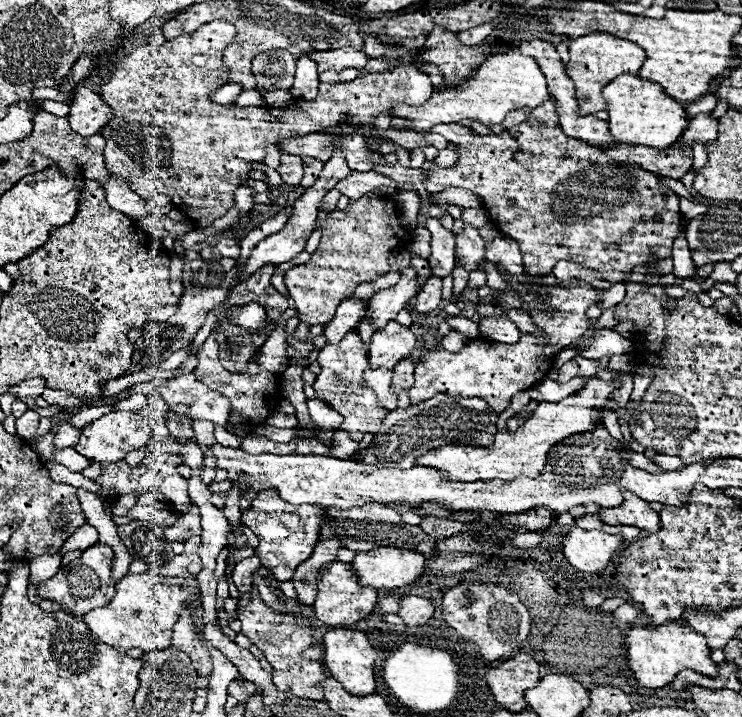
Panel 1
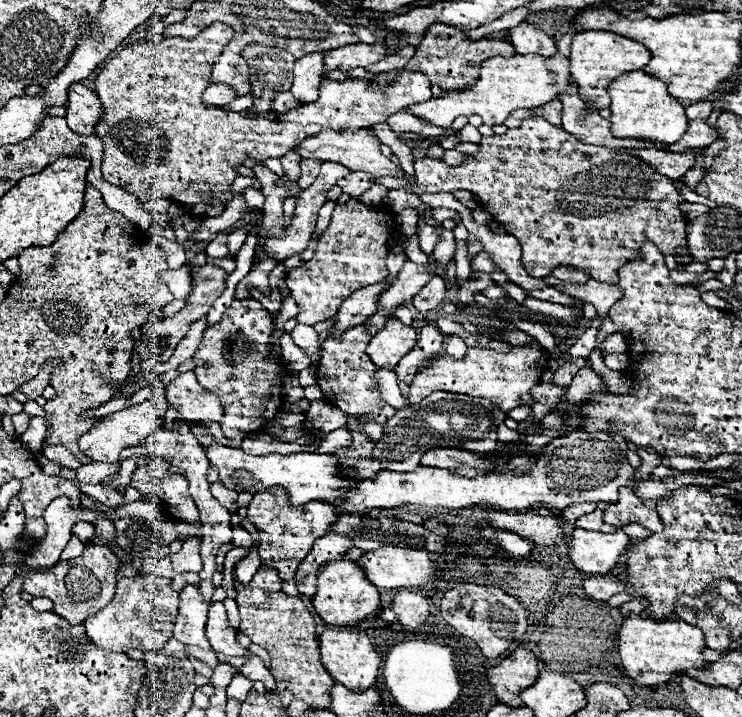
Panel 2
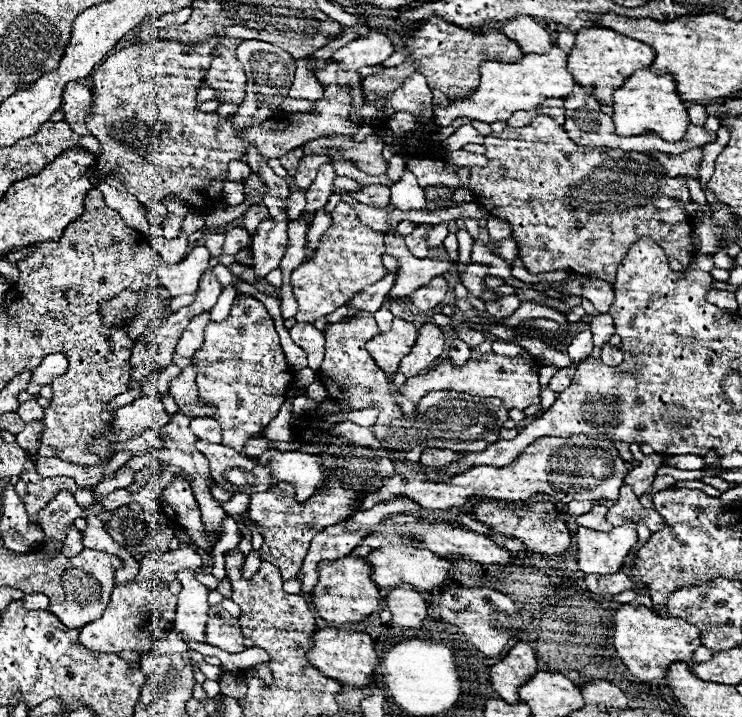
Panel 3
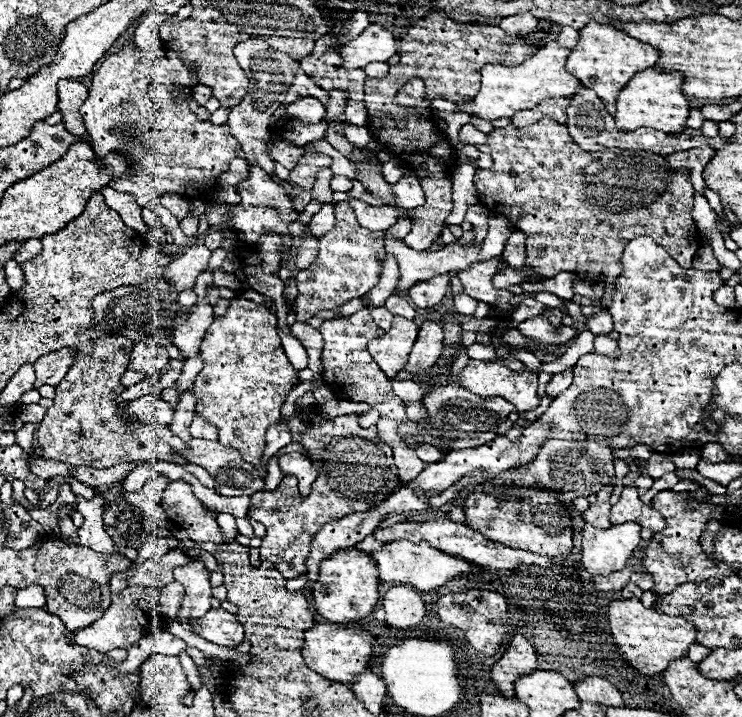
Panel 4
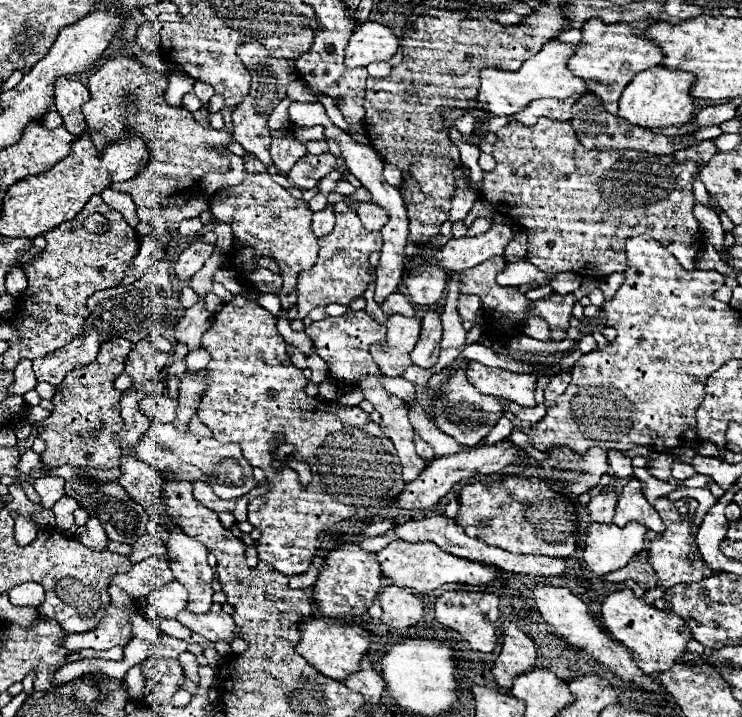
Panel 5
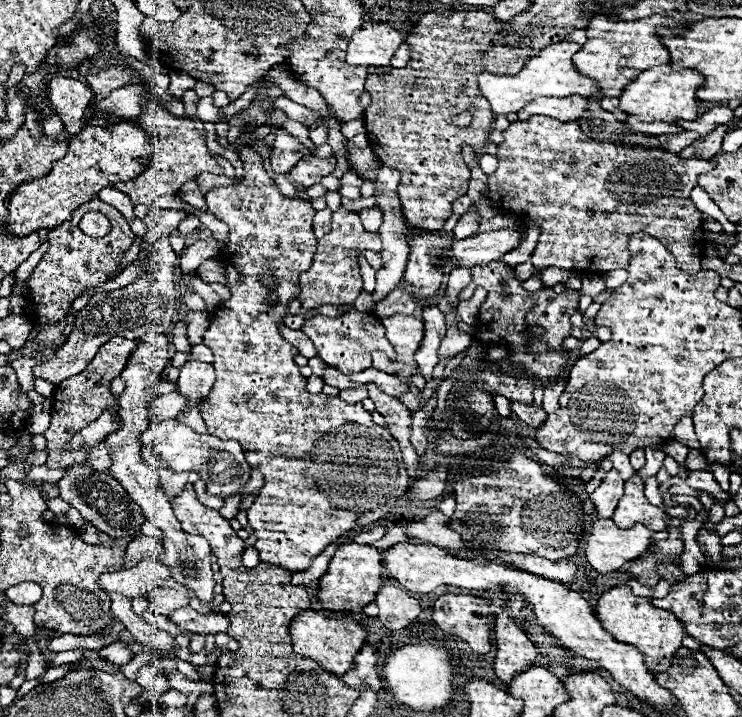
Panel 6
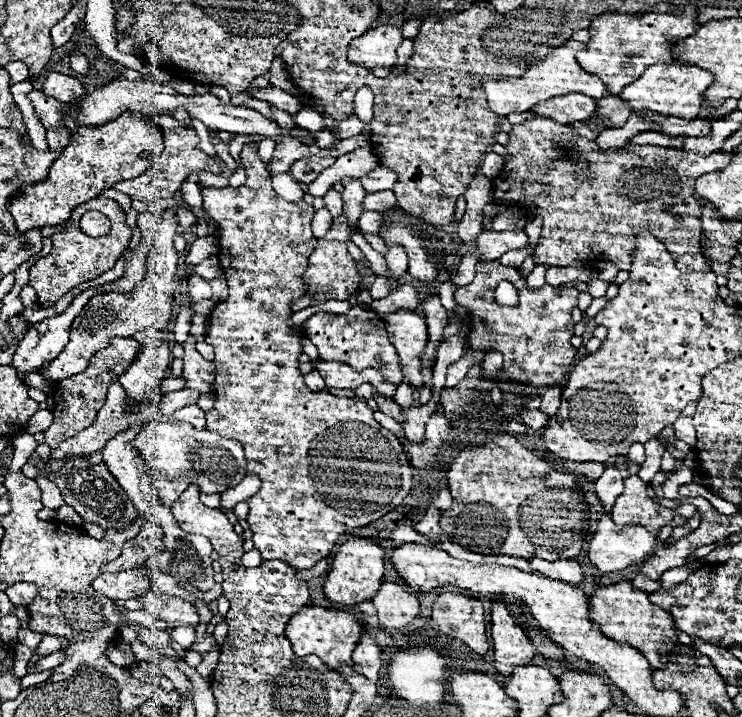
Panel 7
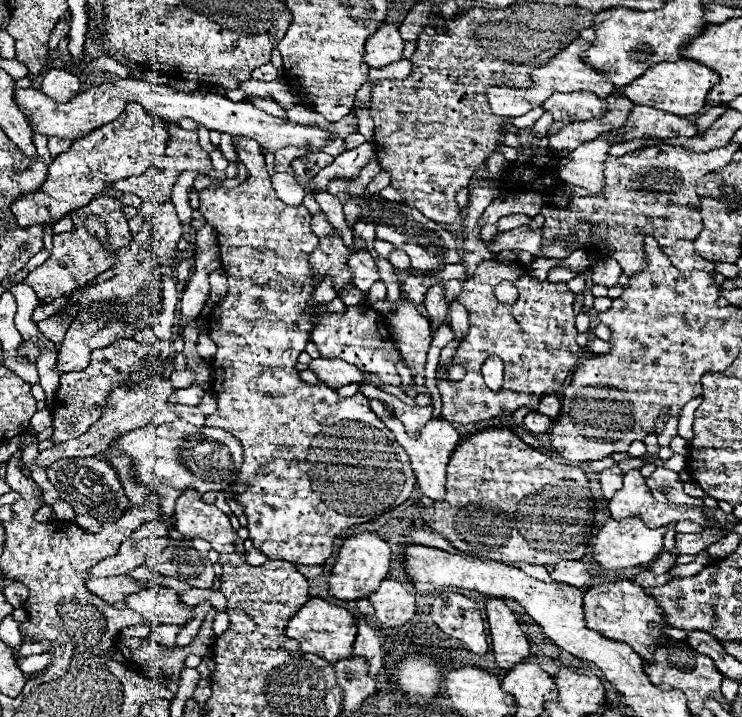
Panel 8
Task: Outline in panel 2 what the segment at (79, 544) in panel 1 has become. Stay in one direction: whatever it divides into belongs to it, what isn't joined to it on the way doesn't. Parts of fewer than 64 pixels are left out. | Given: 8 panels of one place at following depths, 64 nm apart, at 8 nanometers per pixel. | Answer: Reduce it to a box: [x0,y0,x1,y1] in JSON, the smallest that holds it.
[72,520,94,544]

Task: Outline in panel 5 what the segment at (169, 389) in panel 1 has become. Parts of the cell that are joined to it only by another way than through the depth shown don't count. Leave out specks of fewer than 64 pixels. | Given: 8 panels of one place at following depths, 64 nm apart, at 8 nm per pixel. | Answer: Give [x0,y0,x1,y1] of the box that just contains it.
[186,348,210,370]

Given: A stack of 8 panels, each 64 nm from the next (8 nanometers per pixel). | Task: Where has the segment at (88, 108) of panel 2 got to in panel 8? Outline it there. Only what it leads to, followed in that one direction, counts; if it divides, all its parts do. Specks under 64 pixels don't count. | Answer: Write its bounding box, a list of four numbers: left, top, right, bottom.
[40,68,80,102]

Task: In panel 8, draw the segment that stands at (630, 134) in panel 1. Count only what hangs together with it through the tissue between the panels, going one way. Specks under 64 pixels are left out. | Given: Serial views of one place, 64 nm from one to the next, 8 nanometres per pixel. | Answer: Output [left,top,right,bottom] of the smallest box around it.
[622,60,720,116]

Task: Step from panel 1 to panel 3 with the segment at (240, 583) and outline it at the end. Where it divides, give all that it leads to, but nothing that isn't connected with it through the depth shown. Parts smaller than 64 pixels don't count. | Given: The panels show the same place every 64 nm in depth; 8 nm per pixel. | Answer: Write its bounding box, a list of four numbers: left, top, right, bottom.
[244,550,262,576]

